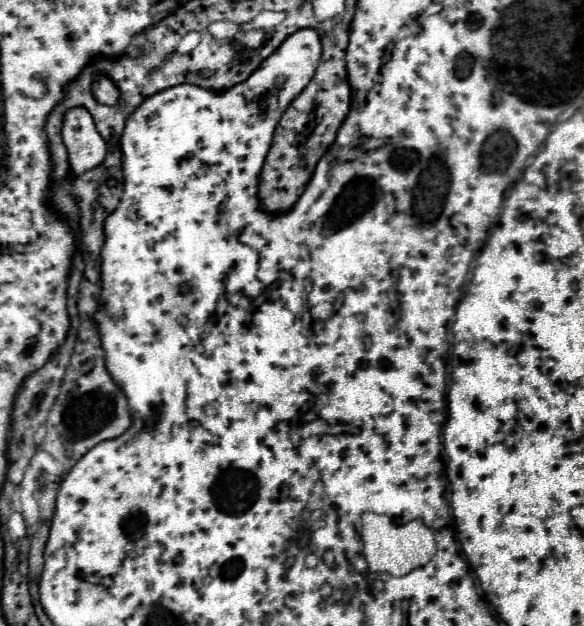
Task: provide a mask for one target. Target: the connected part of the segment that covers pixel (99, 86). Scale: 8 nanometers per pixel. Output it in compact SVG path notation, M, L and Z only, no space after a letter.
M97 76L91 86L92 93L99 103L115 105L120 99L117 86L105 76Z

